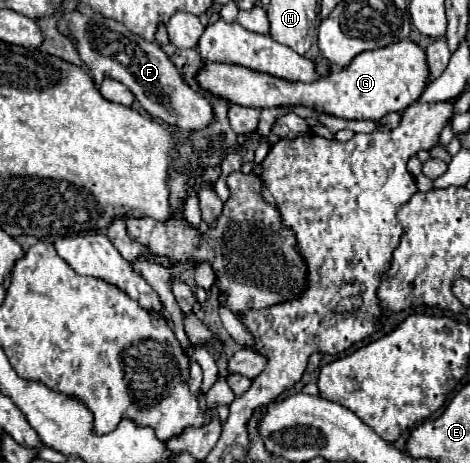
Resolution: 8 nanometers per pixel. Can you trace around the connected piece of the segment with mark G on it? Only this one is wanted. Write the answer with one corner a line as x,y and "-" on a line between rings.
402,40
380,50
368,50
356,56
340,72
328,72
312,84
280,80
272,74
256,72
236,64
206,62
198,72
198,82
204,90
222,96
234,104
250,108
276,108
276,106
306,106
316,112
326,112
344,120
380,120
390,112
402,112
420,98
428,80
428,64
424,50
412,42

